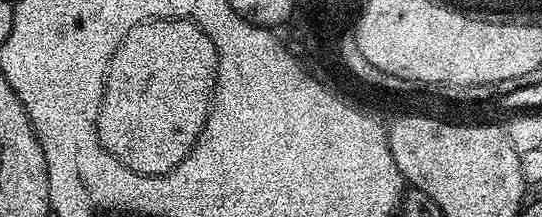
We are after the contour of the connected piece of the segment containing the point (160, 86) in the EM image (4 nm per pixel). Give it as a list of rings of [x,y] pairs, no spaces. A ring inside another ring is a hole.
[[[150,18],[136,24],[116,48],[106,73],[102,107],[98,113],[100,144],[120,164],[137,174],[167,174],[188,156],[196,144],[194,136],[202,125],[206,108],[218,83],[218,53],[212,40],[189,18]]]

